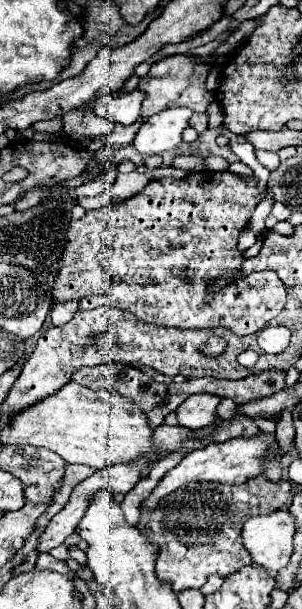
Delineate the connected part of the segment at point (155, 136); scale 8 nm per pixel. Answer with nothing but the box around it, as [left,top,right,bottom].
[132,107,192,155]

